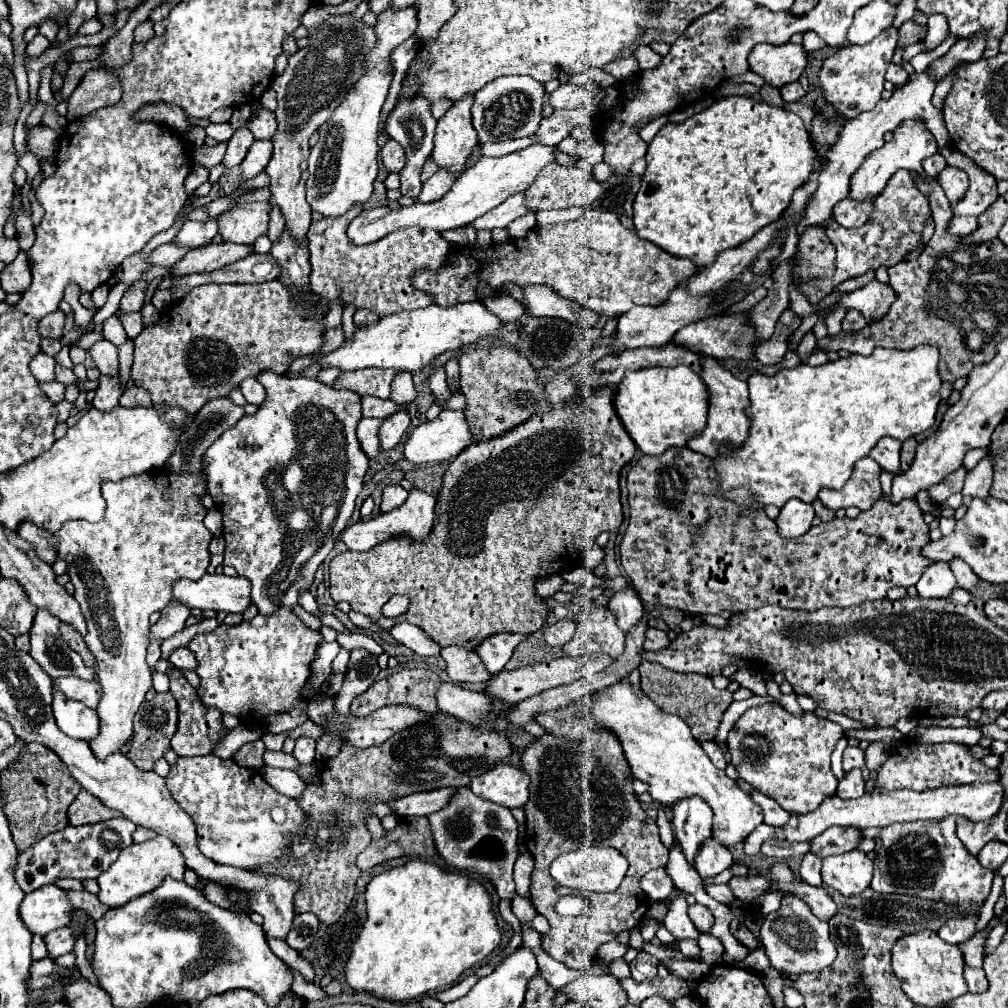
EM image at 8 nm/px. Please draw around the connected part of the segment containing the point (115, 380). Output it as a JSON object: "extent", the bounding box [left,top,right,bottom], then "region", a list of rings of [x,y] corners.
{"extent":[92,376,122,410],"region":[[[100,376],[98,378],[98,388],[96,388],[96,396],[92,400],[92,406],[98,410],[110,410],[114,406],[118,406],[118,398],[122,394],[122,386],[120,386],[120,376]]]}

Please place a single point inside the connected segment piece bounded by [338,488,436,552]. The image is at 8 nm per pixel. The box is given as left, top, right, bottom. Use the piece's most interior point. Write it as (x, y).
(414, 518)

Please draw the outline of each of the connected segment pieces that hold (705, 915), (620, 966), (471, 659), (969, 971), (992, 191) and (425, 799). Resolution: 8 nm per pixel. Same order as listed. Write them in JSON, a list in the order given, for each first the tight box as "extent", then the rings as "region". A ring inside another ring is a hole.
[{"extent":[688,904,714,932],"region":[[[694,904],[688,908],[688,916],[694,922],[694,926],[698,928],[698,932],[710,932],[710,928],[714,926],[714,916],[712,912],[702,906],[702,904]]]},{"extent":[608,958,630,978],"region":[[[618,958],[618,960],[610,962],[610,964],[608,964],[608,970],[610,970],[616,978],[628,978],[628,976],[630,976],[630,966],[628,966],[628,962],[626,962],[624,958]]]},{"extent":[440,646,490,682],"region":[[[448,646],[440,654],[448,664],[446,672],[452,682],[486,682],[490,678],[476,652],[460,646]]]},{"extent":[964,966,988,992],"region":[[[966,966],[964,968],[964,978],[966,978],[966,984],[968,984],[970,992],[984,992],[988,988],[988,980],[984,976],[984,970]]]},{"extent":[938,146,996,216],"region":[[[954,146],[938,148],[938,152],[946,158],[946,162],[954,162],[956,168],[962,168],[970,180],[966,196],[952,206],[954,216],[980,216],[992,202],[996,202],[996,180],[986,170],[978,168],[978,164],[974,164],[968,156],[962,156],[962,152]]]},{"extent":[388,788,456,816],"region":[[[438,788],[438,790],[418,792],[418,794],[410,794],[406,798],[390,800],[388,806],[398,816],[428,816],[432,812],[442,810],[450,802],[452,794],[456,794],[454,788]]]}]

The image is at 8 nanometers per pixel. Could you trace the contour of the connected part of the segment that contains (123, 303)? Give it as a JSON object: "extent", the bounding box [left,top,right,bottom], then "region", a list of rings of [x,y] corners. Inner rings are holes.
{"extent":[120,282,146,314],"region":[[[138,282],[134,286],[128,288],[128,292],[124,292],[122,300],[120,300],[120,312],[124,314],[132,314],[132,312],[138,312],[142,308],[142,302],[144,302],[144,290],[146,290],[146,282]]]}

